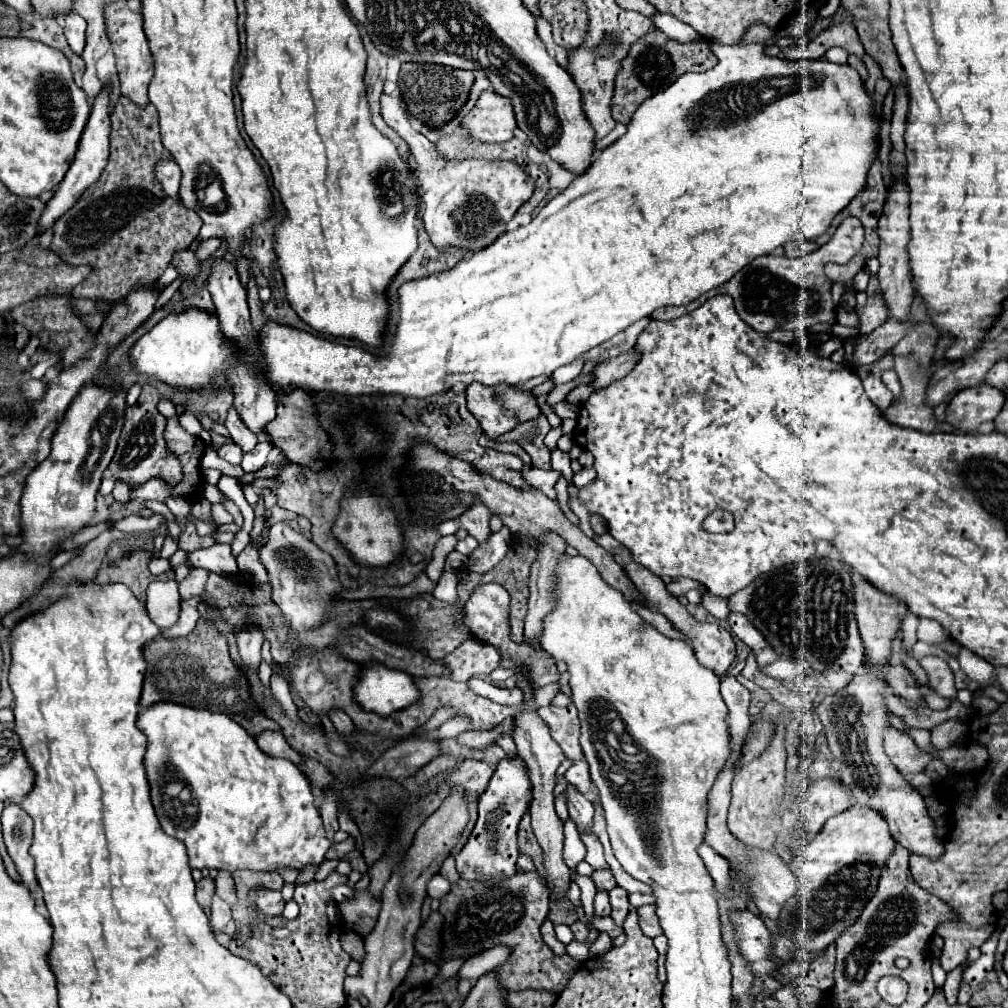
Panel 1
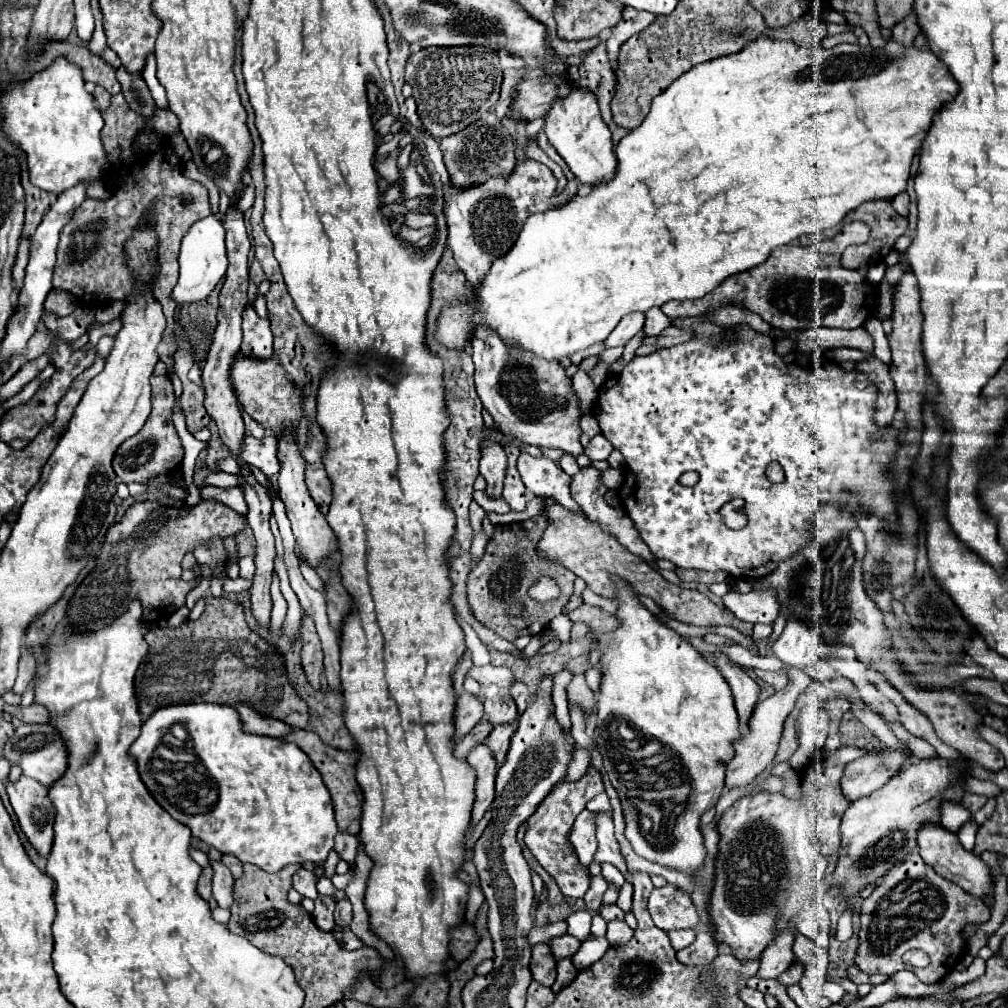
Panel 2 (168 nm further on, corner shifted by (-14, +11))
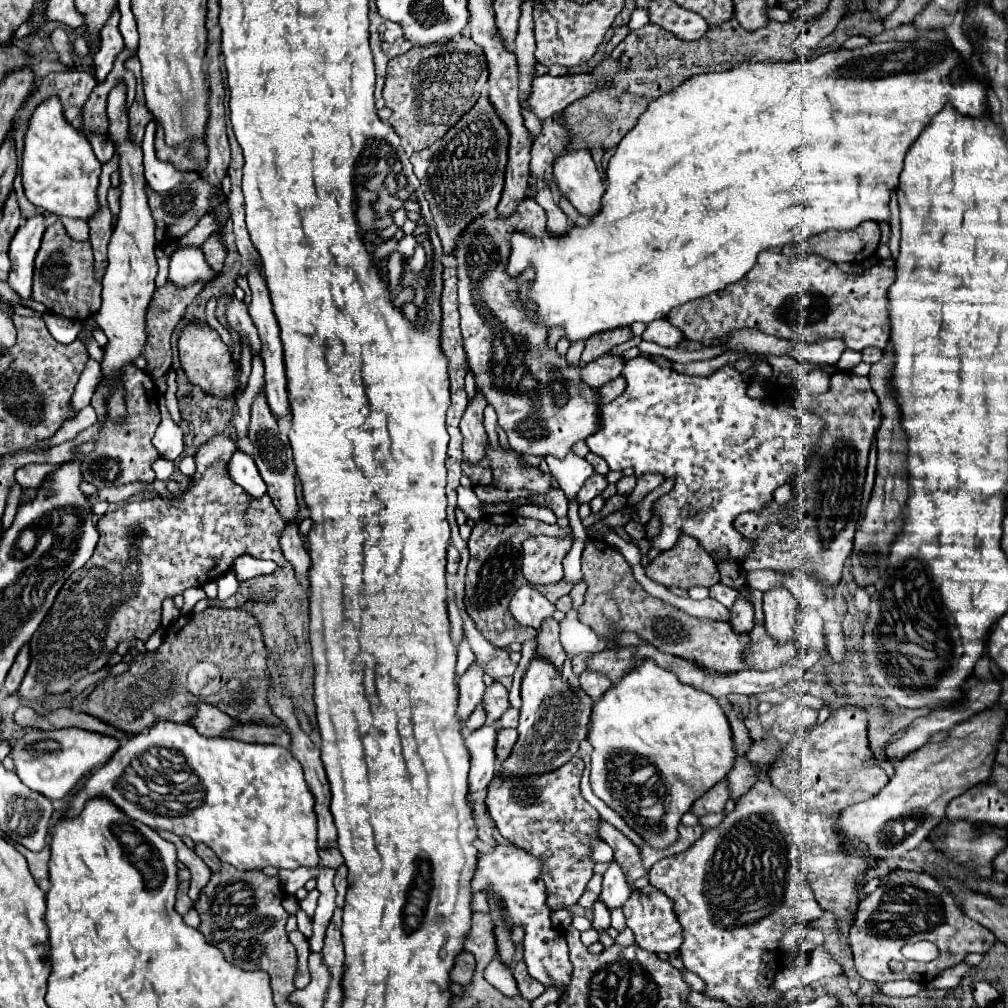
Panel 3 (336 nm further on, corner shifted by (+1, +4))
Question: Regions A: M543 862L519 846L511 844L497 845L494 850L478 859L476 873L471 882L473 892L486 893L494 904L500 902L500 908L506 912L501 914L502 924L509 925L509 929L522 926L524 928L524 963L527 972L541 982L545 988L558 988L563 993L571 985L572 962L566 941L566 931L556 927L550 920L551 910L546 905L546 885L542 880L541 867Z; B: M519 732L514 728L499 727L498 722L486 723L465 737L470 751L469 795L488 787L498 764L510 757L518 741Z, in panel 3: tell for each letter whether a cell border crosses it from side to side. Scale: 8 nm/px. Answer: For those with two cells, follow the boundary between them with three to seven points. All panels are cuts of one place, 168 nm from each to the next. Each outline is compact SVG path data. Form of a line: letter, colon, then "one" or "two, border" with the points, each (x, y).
A: one
B: two, border (499, 727), (496, 732), (494, 749), (498, 763)

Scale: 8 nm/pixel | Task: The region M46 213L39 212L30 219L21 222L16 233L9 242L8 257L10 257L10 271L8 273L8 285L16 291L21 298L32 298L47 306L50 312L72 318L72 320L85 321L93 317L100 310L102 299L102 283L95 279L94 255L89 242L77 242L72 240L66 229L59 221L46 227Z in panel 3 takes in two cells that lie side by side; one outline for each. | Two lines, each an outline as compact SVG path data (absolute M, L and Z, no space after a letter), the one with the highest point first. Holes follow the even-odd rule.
M39 212L25 219L9 242L11 265L7 282L24 299L32 297L35 258L46 230L46 217L46 213Z
M59 221L46 227L35 258L32 299L47 306L50 312L85 321L100 310L102 283L95 279L94 255L89 242L72 240Z

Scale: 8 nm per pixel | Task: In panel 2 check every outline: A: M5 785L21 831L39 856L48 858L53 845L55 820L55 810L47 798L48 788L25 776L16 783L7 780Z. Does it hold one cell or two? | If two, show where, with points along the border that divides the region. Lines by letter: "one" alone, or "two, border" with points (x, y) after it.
A: one

